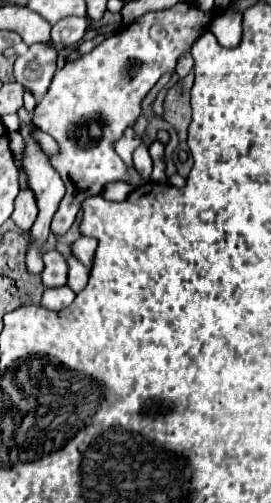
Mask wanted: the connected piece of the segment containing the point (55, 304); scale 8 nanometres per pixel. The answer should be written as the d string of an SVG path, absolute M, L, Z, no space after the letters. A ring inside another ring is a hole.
M64 285L64 287L58 287L58 289L46 289L44 295L42 295L42 305L46 309L60 311L60 309L66 309L68 305L72 305L74 299L76 299L74 291L68 285Z

